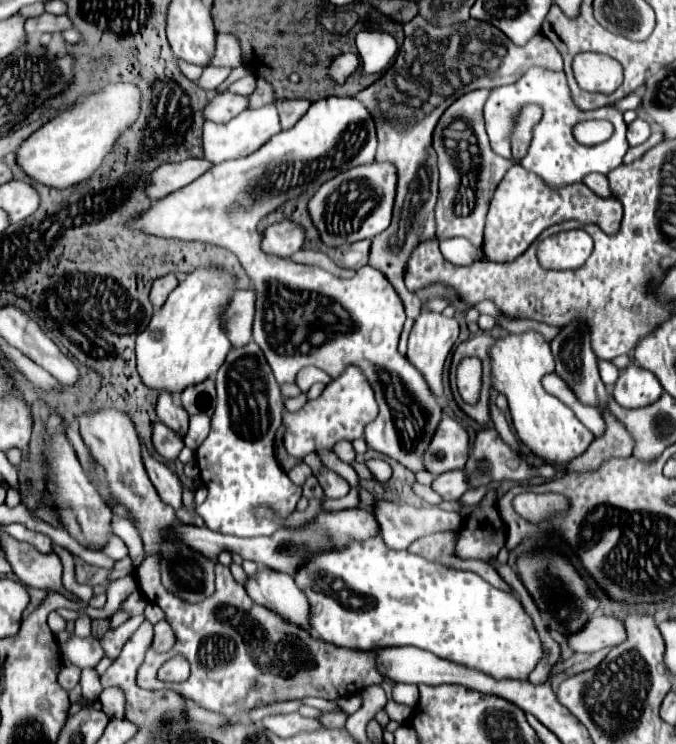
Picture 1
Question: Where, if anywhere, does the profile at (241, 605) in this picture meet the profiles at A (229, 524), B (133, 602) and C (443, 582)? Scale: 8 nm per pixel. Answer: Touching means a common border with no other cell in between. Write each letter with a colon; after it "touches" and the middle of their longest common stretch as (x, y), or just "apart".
A: apart
B: touches (143, 594)
C: touches (339, 645)

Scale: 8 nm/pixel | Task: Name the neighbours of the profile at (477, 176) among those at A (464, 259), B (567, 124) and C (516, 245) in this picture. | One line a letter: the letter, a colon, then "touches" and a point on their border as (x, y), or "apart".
A: touches (462, 237)
B: touches (486, 132)
C: touches (489, 203)

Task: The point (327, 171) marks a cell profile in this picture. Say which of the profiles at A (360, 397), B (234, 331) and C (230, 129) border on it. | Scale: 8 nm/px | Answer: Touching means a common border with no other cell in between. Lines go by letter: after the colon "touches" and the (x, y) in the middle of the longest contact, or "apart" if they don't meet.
A: touches (365, 378)
B: touches (253, 316)
C: touches (235, 159)

